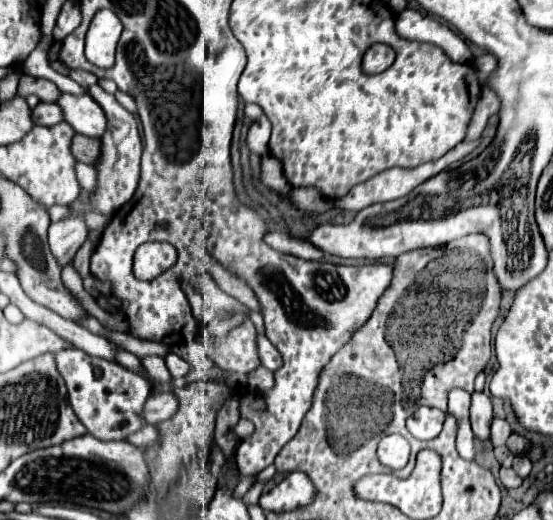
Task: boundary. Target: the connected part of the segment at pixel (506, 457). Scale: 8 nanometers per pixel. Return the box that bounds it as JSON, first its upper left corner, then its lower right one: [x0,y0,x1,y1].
[493,446,514,468]

